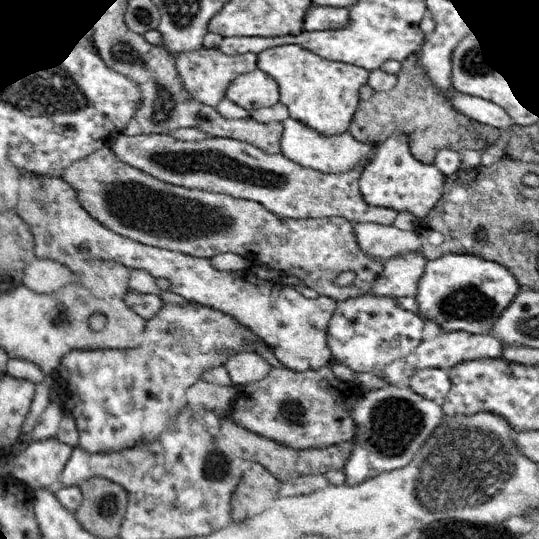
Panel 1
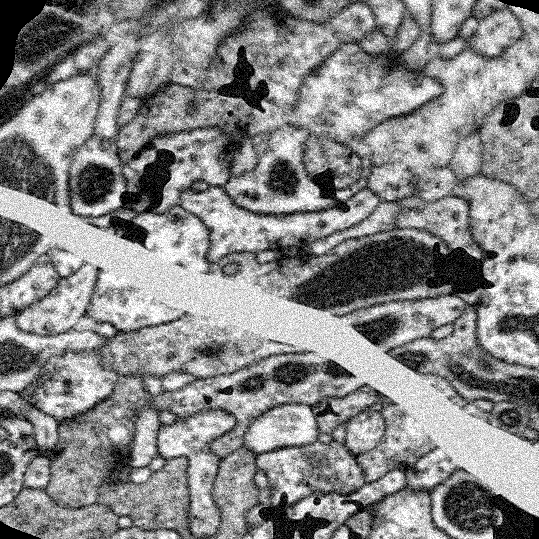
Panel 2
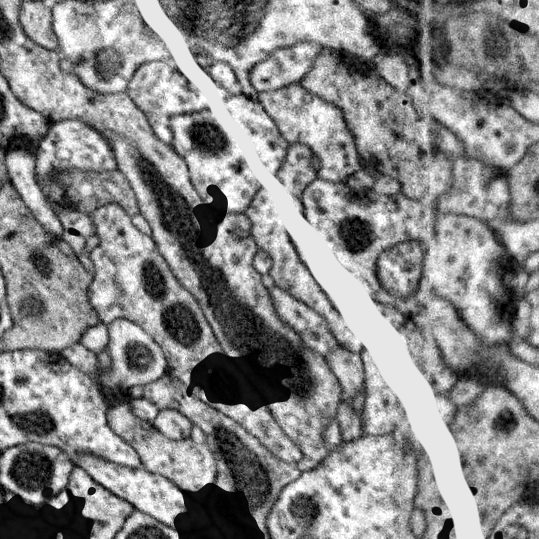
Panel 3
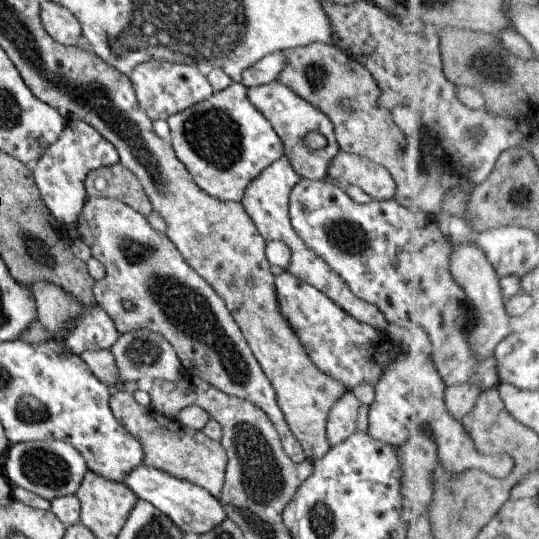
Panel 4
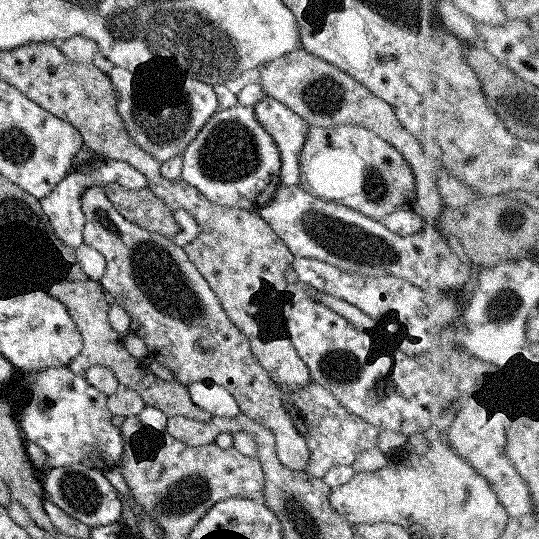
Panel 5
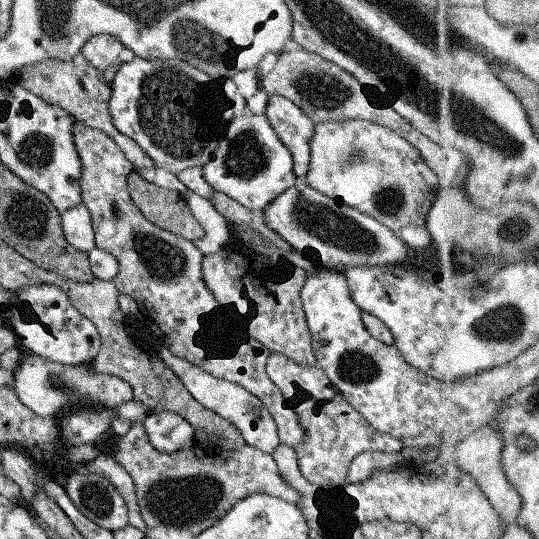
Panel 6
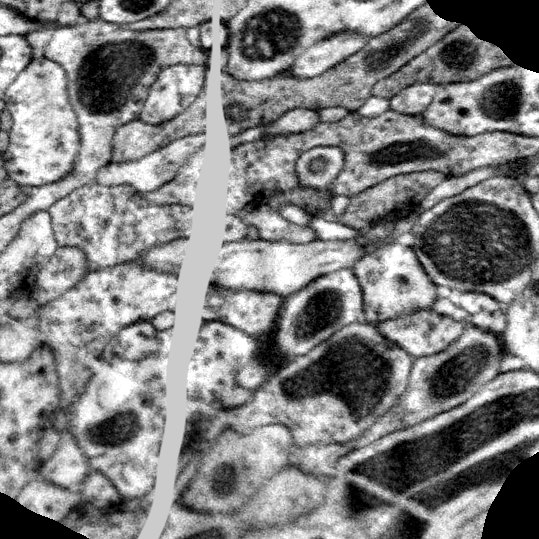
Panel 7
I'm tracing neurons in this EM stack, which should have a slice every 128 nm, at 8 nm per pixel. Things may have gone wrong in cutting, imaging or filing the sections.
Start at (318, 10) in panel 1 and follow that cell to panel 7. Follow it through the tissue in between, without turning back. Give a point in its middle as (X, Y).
(43, 144)

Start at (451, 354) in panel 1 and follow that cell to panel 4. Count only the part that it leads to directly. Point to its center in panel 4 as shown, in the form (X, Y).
(162, 89)

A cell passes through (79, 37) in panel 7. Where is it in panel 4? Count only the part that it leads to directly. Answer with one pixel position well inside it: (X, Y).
(168, 447)

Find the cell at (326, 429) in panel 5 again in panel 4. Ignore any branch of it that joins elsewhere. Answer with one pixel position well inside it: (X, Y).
(341, 421)

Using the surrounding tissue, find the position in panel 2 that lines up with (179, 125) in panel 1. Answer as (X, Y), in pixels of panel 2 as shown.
(425, 350)

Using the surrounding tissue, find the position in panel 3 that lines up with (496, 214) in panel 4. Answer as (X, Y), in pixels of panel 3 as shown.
(515, 204)

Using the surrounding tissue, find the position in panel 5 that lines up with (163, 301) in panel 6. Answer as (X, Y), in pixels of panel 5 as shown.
(147, 298)

